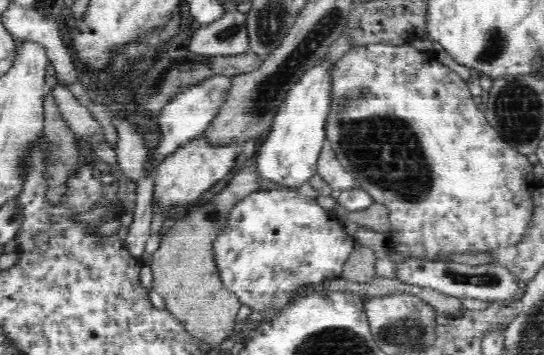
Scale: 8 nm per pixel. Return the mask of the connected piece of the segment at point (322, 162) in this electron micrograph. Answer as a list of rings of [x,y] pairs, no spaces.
[[[325,140],[322,152],[318,156],[317,174],[320,175],[333,190],[350,190],[356,187],[357,180],[343,167],[337,159],[329,142]]]

